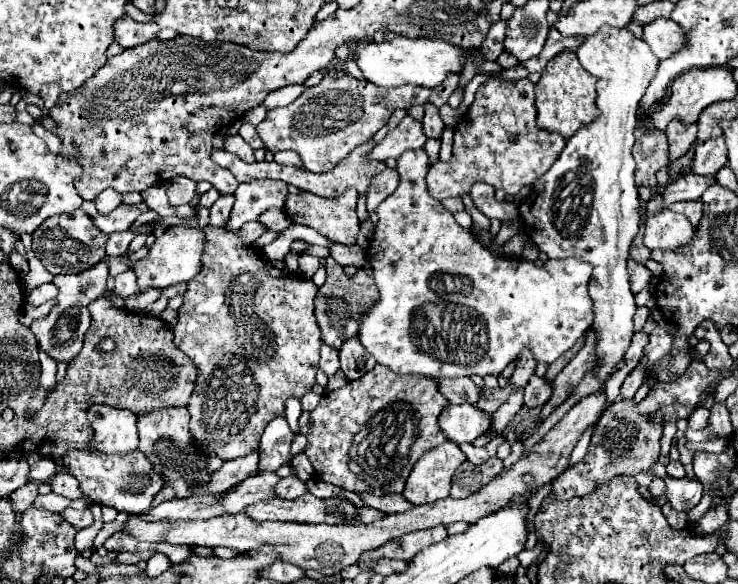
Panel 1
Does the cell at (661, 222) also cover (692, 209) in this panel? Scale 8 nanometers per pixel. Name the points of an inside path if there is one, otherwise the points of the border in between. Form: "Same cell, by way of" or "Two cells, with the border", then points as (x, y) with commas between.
Two cells, with the border (668, 208), (672, 211), (675, 211), (676, 213), (681, 213), (682, 215), (685, 215), (688, 218), (688, 221), (690, 221), (690, 223), (695, 228)

